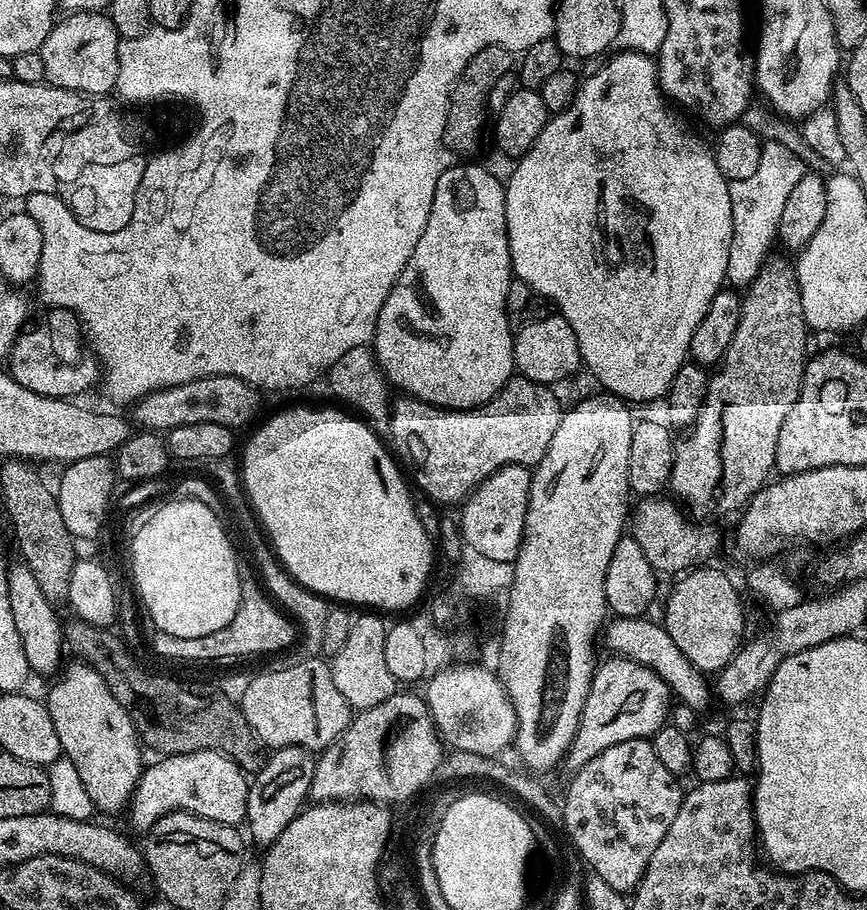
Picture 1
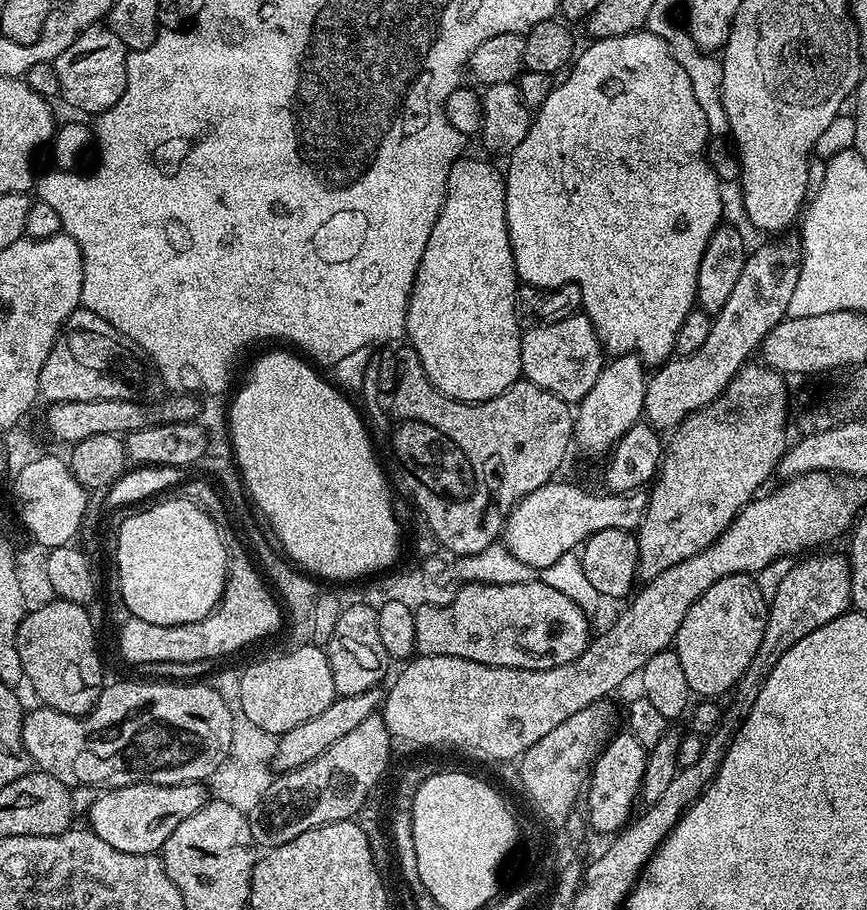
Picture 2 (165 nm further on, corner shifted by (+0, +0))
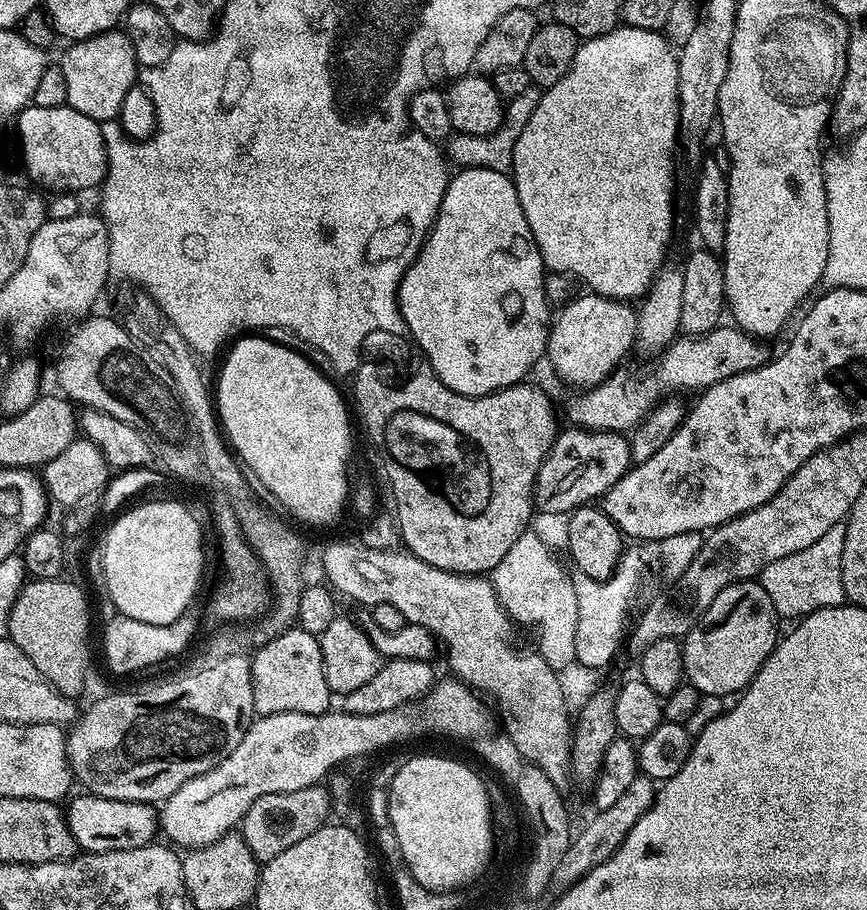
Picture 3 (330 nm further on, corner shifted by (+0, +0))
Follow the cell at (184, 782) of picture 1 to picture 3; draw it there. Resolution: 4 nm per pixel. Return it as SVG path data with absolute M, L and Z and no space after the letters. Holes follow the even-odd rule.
M99 794L91 795L73 795L66 804L70 834L74 834L77 849L85 853L134 850L151 844L157 839L158 812L153 805L115 800Z

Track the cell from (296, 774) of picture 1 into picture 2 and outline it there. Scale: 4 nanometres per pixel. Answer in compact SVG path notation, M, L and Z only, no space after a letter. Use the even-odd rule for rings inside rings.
M380 688L366 690L366 694L350 694L349 696L337 696L322 710L322 714L310 718L310 722L302 722L302 726L294 726L294 730L286 730L276 741L276 749L271 760L271 770L276 774L293 772L296 768L301 768L303 764L308 764L311 760L316 760L325 752L338 738L350 734L358 722L366 722L366 718L377 715L382 704L382 692Z

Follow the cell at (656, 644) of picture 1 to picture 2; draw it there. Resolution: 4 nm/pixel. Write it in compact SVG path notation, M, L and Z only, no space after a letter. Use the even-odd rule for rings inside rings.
M542 578L512 585L461 583L456 597L448 605L424 605L415 609L415 614L414 642L421 656L466 658L470 662L499 668L554 670L554 666L566 666L566 662L574 662L574 658L581 656L590 643L589 613L566 598L562 590L546 586Z

